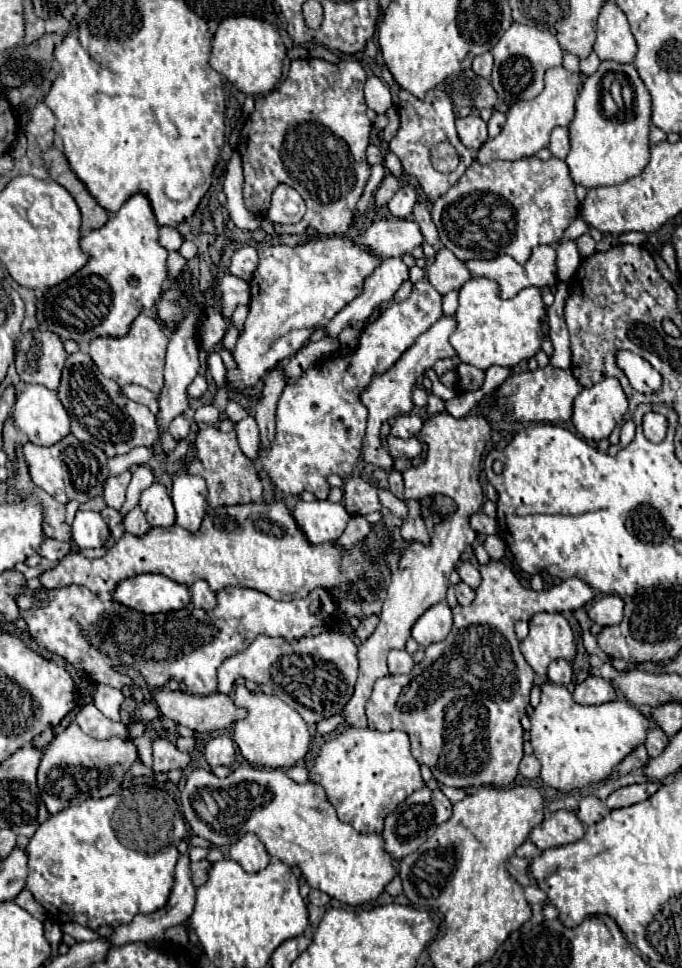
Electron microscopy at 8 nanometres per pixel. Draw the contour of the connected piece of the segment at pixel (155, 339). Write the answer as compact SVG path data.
M139 314L129 332L123 338L117 336L97 336L89 342L89 356L97 364L103 376L115 380L119 386L139 384L149 388L151 392L161 392L163 384L163 366L165 366L165 350L167 350L167 336L161 332L161 324L157 320Z

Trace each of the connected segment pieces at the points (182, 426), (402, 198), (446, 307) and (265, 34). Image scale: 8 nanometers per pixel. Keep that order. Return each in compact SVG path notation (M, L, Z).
M177 416L177 418L173 420L173 424L169 426L169 434L171 434L175 440L187 438L187 434L189 434L189 420L187 420L185 416Z
M403 184L403 186L395 192L395 196L393 196L391 202L387 204L387 208L389 208L389 212L391 212L393 216L397 216L397 218L407 218L407 216L411 216L415 204L417 204L417 192L415 192L415 188L409 186L409 184Z
M451 290L451 292L447 292L445 296L443 296L443 312L447 314L447 316L453 316L455 314L455 310L457 310L457 306L459 306L459 292L457 290Z
M233 16L233 18L225 18L219 24L213 36L213 50L209 64L219 74L223 74L229 82L237 84L241 92L265 94L279 84L283 58L285 58L285 44L281 42L279 32L269 22L249 16Z

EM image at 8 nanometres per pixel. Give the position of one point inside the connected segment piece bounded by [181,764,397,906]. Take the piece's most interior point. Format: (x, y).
(294, 821)

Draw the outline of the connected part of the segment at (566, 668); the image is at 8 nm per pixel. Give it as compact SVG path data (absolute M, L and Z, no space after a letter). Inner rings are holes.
M555 660L549 664L549 672L547 672L547 680L553 684L561 684L561 686L571 686L573 682L573 670L571 664L567 660Z

